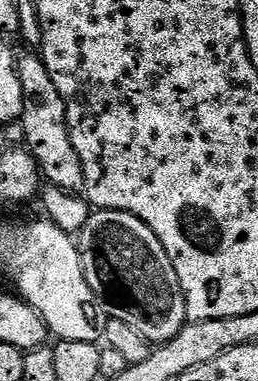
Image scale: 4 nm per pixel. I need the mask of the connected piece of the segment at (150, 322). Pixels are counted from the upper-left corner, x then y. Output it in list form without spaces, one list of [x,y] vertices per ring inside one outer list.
[[[117,209],[93,212],[78,234],[78,248],[80,262],[84,264],[84,278],[90,283],[94,295],[98,295],[109,318],[122,319],[122,323],[134,327],[138,335],[142,335],[156,347],[173,341],[184,326],[189,324],[182,283],[178,283],[178,271],[174,271],[174,263],[170,263],[170,255],[166,255],[158,235],[154,235],[154,231],[150,231],[150,227],[142,223],[142,219]]]

